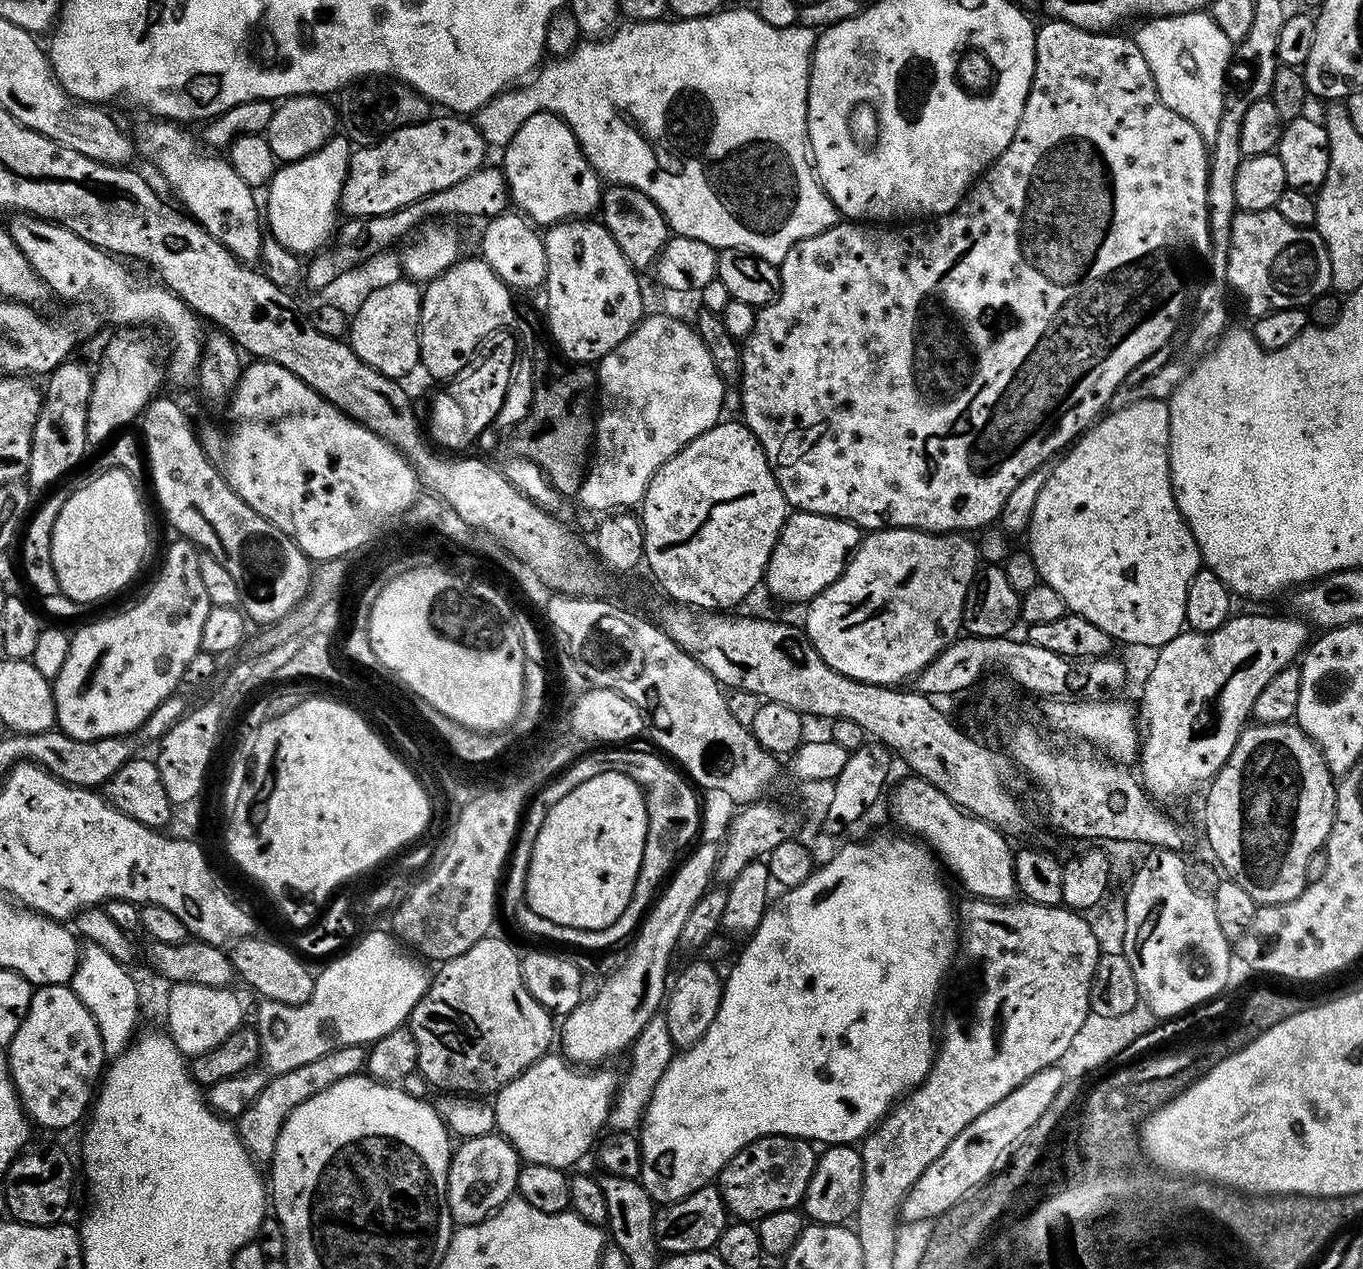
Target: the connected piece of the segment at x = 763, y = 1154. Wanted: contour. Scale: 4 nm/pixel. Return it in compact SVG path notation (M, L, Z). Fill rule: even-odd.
M762 1136L749 1144L718 1177L720 1194L729 1213L741 1221L756 1222L784 1208L799 1209L816 1169L818 1152L815 1150L809 1141L797 1140L794 1136Z

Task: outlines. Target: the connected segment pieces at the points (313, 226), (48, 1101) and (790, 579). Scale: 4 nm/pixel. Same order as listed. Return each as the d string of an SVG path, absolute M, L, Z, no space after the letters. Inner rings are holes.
M300 162L285 163L283 167L272 176L266 188L266 191L268 191L268 208L266 204L267 231L270 233L271 239L277 240L288 252L293 252L300 258L307 257L305 256L307 252L310 252L309 254L320 252L321 249L329 243L327 240L330 239L331 241L333 239L334 229L338 224L338 221L336 222L336 216L338 217L338 204L337 201L333 199L334 192L331 192L330 189L324 188L321 190L320 196L324 200L304 200L304 184L300 181L304 176L303 167L305 167L305 165Z
M62 984L49 988L37 987L33 991L30 1010L7 1049L6 1059L29 1121L36 1126L41 1124L44 1128L53 1128L56 1132L74 1127L80 1119L83 1121L89 1115L98 1085L106 1072L104 1043L98 1024L94 1022L90 1010L86 1010L86 1006L82 1006L82 1002L73 994L71 987Z
M791 513L785 521L771 560L765 571L764 586L769 592L786 601L810 602L834 584L844 573L853 552L859 548L862 532L847 520L832 516Z

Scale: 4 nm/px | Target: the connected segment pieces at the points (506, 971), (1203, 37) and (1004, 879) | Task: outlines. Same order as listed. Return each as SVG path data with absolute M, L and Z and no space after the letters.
M480 940L462 958L443 965L440 977L431 981L427 994L412 1011L410 1031L416 1039L420 1063L419 1075L425 1076L436 1088L448 1094L495 1094L511 1080L517 1080L525 1070L553 1051L552 1039L558 1036L552 1029L552 1013L526 990L520 970L521 953L516 953L504 940Z
M1207 11L1181 16L1149 19L1134 33L1134 39L1150 66L1158 94L1174 114L1186 118L1205 144L1217 141L1222 123L1224 98L1228 80L1228 63L1234 56L1234 44L1223 33Z
M919 778L907 779L892 792L892 816L900 827L897 829L927 845L941 865L964 883L969 897L997 902L1011 901L1018 889L1014 848L1008 845L1004 837L1007 835L994 825L968 815L930 782Z

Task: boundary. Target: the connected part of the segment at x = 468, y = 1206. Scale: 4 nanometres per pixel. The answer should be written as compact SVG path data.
M499 1134L479 1136L465 1140L455 1149L452 1165L448 1171L448 1208L457 1225L480 1224L494 1212L499 1212L516 1192L516 1179L520 1176L522 1161L510 1141Z

